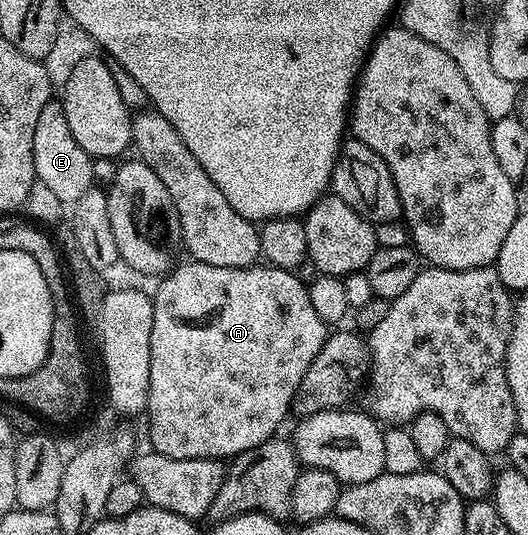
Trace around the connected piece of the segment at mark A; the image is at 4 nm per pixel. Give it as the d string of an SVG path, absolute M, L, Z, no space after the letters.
M195 261L181 262L173 266L167 275L159 280L160 288L154 291L152 308L154 325L150 329L150 389L148 390L148 439L152 442L151 450L168 458L212 458L223 461L231 460L243 451L254 449L277 434L280 422L293 410L294 400L300 389L300 382L306 377L306 369L318 357L322 345L330 334L329 324L318 317L310 302L308 283L300 280L299 274L267 265L251 267L223 267L206 265Z

